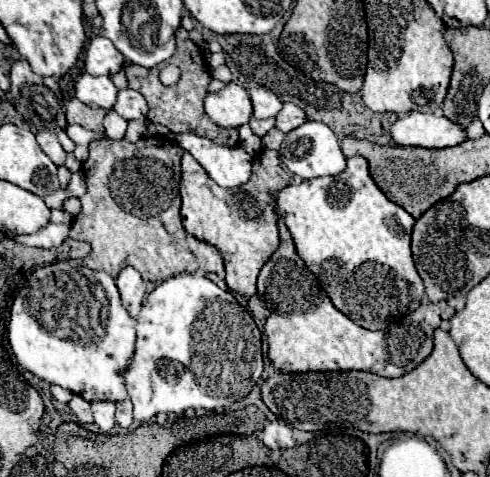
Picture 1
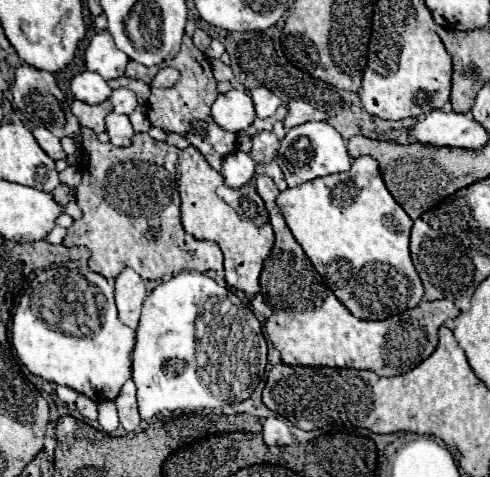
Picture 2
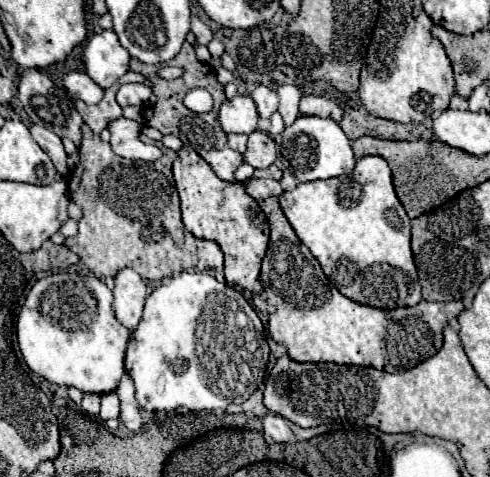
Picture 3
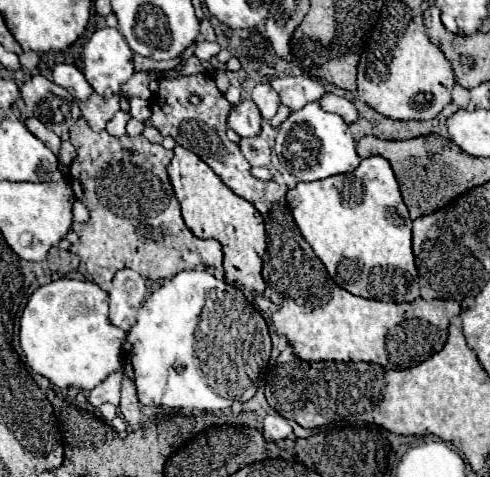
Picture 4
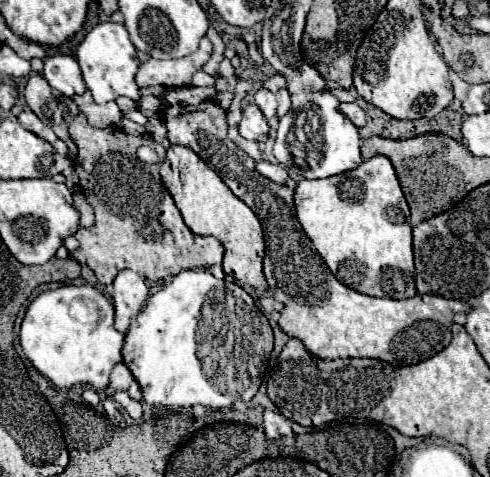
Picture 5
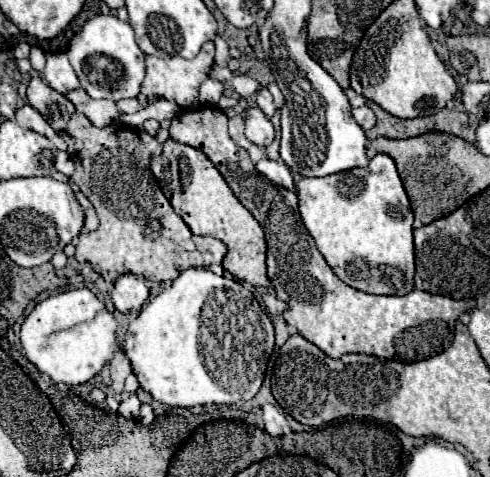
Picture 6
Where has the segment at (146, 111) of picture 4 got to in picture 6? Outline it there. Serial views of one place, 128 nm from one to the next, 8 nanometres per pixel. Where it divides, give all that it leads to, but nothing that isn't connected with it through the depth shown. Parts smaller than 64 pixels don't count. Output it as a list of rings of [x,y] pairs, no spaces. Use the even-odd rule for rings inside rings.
[[[98,14],[90,18],[70,40],[68,48],[68,60],[88,96],[98,100],[106,98],[112,102],[138,96],[140,84],[146,74],[144,58],[146,54],[138,48],[132,26],[128,22],[122,22],[114,14]]]

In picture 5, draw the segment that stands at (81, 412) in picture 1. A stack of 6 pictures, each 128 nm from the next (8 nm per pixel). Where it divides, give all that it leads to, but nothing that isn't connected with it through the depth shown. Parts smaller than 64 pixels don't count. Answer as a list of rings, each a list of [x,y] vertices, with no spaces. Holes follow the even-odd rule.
[[[118,364],[118,366],[112,370],[112,376],[110,376],[110,384],[108,384],[108,388],[106,388],[106,394],[112,396],[114,390],[128,390],[132,382],[134,382],[132,372],[130,372],[124,364]]]

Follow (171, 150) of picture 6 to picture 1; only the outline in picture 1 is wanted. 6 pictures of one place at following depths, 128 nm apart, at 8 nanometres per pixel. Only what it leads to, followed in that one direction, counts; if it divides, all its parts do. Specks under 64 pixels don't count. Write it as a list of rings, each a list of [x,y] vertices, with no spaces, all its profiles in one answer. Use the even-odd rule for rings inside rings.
[[[264,149],[254,157],[252,178],[238,188],[220,188],[192,154],[184,152],[180,178],[182,224],[188,234],[222,252],[230,290],[248,298],[257,294],[258,272],[278,248],[278,216],[270,206],[272,192],[279,192],[289,183],[290,176],[282,170],[276,150]]]

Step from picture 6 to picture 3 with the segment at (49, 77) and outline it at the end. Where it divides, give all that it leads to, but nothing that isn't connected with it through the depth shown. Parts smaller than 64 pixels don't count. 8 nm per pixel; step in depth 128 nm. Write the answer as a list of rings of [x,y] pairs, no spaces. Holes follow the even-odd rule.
[[[68,72],[64,76],[64,88],[78,100],[84,100],[86,104],[98,104],[102,100],[102,88],[90,80],[84,72]]]

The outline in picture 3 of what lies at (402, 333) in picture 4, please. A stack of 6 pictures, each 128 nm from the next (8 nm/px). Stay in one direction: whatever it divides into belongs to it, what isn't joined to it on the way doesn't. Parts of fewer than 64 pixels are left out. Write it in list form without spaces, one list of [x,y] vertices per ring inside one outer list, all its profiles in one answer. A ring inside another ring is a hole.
[[[184,42],[182,50],[180,50],[180,54],[178,54],[176,58],[168,60],[168,62],[162,64],[162,66],[182,66],[182,68],[184,68],[184,74],[182,74],[180,78],[174,78],[174,80],[162,80],[162,78],[156,76],[156,70],[160,68],[158,64],[152,64],[152,66],[150,66],[150,64],[144,64],[144,62],[140,62],[140,60],[136,60],[136,58],[130,60],[130,70],[140,72],[140,74],[144,74],[146,78],[150,78],[150,80],[154,82],[154,86],[152,86],[152,98],[150,98],[148,104],[144,106],[144,122],[146,122],[148,126],[160,130],[162,134],[174,134],[176,138],[182,140],[182,144],[184,144],[186,148],[192,148],[192,146],[194,146],[194,150],[212,166],[212,170],[218,174],[220,180],[224,180],[224,182],[236,182],[234,172],[236,172],[236,168],[244,162],[244,158],[242,158],[240,152],[236,152],[236,150],[232,150],[232,148],[228,146],[226,134],[224,134],[224,130],[220,128],[218,110],[220,110],[220,104],[224,104],[226,96],[224,96],[222,84],[216,80],[214,70],[212,70],[208,64],[202,64],[202,62],[196,60],[194,48],[192,48],[188,42]],[[190,88],[204,88],[204,90],[208,90],[208,92],[212,94],[212,98],[214,98],[214,108],[212,108],[212,112],[202,114],[202,116],[196,116],[196,114],[192,114],[192,112],[184,106],[184,96],[186,96],[186,92],[188,92]],[[252,178],[252,180],[244,182],[244,188],[258,202],[258,206],[262,208],[262,212],[266,214],[266,218],[270,222],[270,244],[268,244],[266,256],[262,260],[260,280],[262,280],[262,286],[266,292],[266,300],[276,306],[276,312],[270,314],[270,320],[268,320],[270,336],[288,348],[288,356],[292,360],[296,360],[296,362],[336,362],[336,364],[372,366],[372,368],[384,370],[384,372],[404,372],[404,370],[410,370],[410,368],[422,364],[424,360],[428,360],[442,348],[444,324],[464,310],[462,302],[442,304],[442,302],[422,300],[410,308],[384,310],[384,308],[364,306],[364,304],[358,304],[358,302],[342,296],[338,292],[338,288],[332,282],[328,282],[318,260],[300,242],[294,228],[286,220],[286,216],[280,208],[280,202],[278,202],[280,194],[284,192],[280,182]]]

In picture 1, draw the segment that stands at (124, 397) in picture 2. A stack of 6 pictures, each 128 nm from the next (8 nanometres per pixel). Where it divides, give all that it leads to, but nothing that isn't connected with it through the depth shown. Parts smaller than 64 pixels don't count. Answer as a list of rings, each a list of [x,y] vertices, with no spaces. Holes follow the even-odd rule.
[[[126,398],[122,402],[116,402],[116,422],[122,428],[130,428],[134,418],[132,418],[132,402]]]

